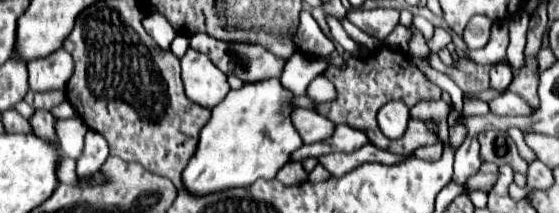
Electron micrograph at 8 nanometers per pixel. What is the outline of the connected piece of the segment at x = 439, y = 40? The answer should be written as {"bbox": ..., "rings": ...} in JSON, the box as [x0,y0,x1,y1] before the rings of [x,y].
{"bbox":[429,28,451,52],"rings":[[[435,28],[435,34],[433,34],[433,38],[429,40],[429,50],[431,50],[431,52],[439,52],[439,50],[445,48],[449,42],[451,42],[449,30],[445,30],[445,28]]]}

